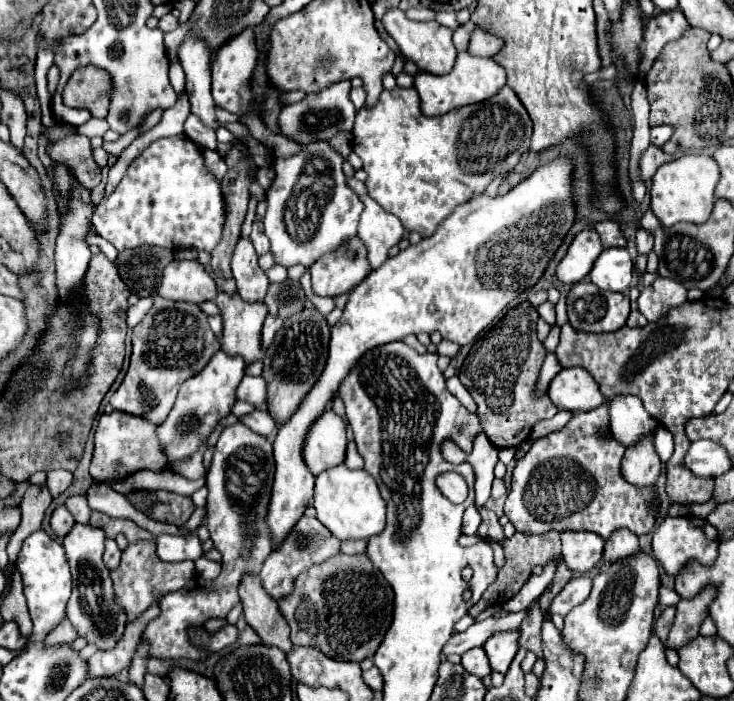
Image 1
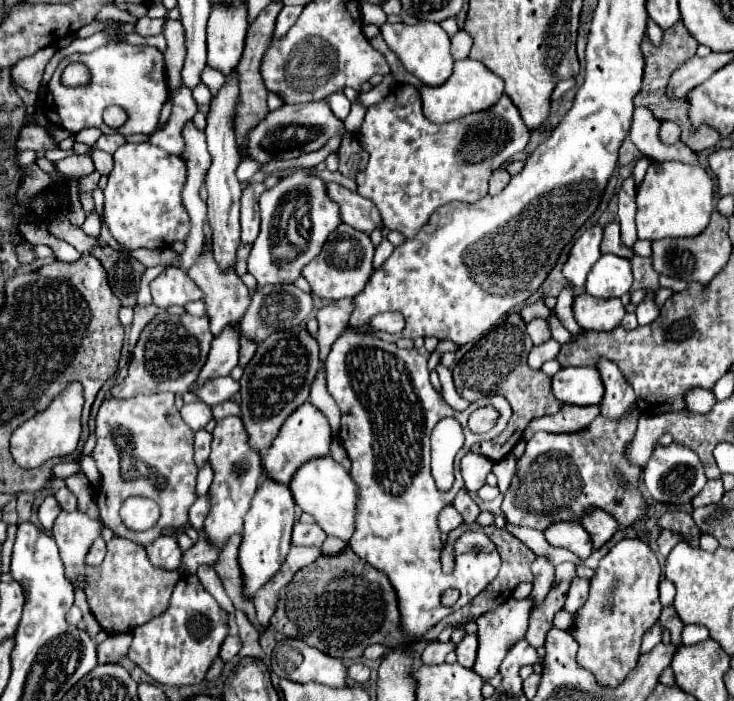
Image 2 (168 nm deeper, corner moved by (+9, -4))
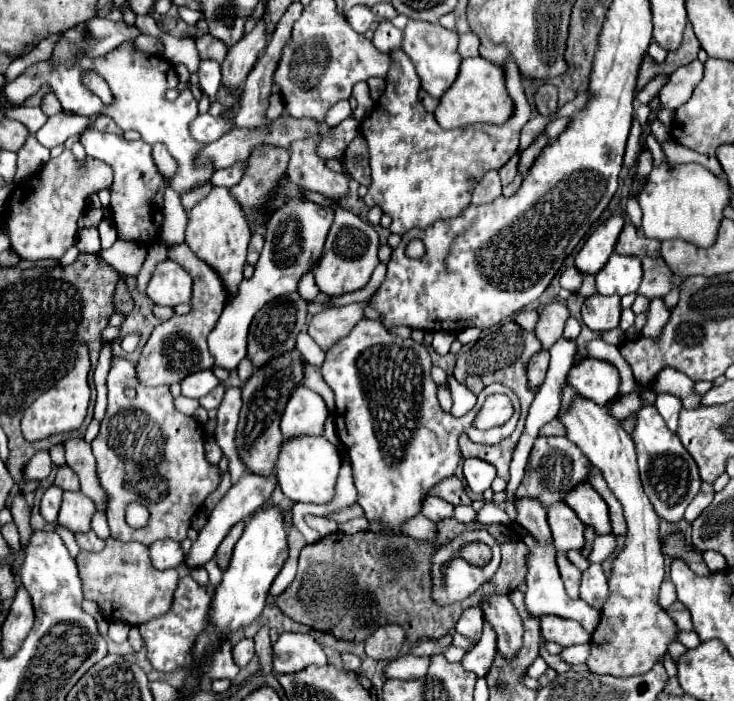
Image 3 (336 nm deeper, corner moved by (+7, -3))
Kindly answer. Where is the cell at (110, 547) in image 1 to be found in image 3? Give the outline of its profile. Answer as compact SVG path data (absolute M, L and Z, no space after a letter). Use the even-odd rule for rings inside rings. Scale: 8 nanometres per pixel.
M95 531L77 533L75 539L77 539L77 545L79 545L81 549L85 549L85 551L95 551L95 553L97 553L97 551L101 551L101 549L105 547L105 541L99 539L99 537L95 535Z

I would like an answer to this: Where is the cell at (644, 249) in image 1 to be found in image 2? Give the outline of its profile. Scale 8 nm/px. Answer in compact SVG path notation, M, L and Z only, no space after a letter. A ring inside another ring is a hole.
M653 162L637 190L637 236L641 240L661 240L697 236L709 224L713 210L713 180L699 164Z

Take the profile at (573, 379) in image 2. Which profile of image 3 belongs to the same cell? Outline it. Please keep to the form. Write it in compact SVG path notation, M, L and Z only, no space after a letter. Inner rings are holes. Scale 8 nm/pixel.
M583 359L569 373L569 385L597 405L607 405L619 393L619 371L599 359Z

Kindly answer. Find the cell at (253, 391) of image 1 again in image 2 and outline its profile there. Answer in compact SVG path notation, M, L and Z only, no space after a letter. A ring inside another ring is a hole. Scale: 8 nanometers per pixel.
M231 376L225 378L215 378L211 382L207 382L201 390L197 390L195 394L207 404L207 406L217 406L221 402L231 400L235 394L239 392L239 382L233 380Z

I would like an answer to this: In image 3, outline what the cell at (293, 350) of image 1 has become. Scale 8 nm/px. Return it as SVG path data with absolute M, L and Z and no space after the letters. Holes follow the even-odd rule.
M293 349L269 361L263 369L255 369L251 379L243 385L245 387L243 409L237 425L235 445L239 449L241 461L247 465L251 473L271 475L271 471L275 471L275 459L283 443L279 421L283 417L283 409L291 391L301 383L301 379L303 379L303 357L297 349Z

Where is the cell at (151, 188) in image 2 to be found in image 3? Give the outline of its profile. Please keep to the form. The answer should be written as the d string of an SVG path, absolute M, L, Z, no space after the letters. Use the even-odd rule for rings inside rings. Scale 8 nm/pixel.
M85 129L79 137L81 145L85 147L87 155L93 159L101 159L107 165L111 165L115 173L115 181L111 187L111 209L115 217L115 227L119 235L127 241L135 243L147 243L151 239L151 221L155 223L157 231L161 229L163 213L161 213L161 197L165 191L165 179L157 171L153 157L151 157L151 145L143 141L127 141L119 135L101 133L97 129Z

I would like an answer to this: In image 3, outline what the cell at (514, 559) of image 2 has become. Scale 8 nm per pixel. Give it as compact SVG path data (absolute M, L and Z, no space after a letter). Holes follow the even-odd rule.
M481 525L481 529L489 531L495 541L501 547L501 565L497 569L497 573L493 575L491 581L487 581L485 585L481 585L471 597L467 597L465 601L459 603L451 603L447 607L439 605L433 601L431 597L431 555L417 555L415 553L415 561L409 565L409 569L391 569L387 565L387 561L383 559L383 551L385 547L389 547L389 543L397 545L397 543L411 543L415 539L407 537L407 535L381 535L381 533L373 533L373 531L359 531L355 535L347 535L347 533L331 533L331 537L323 537L317 543L305 545L301 555L299 555L299 569L297 569L297 577L295 581L279 595L275 597L277 607L289 615L291 619L317 629L317 631L327 631L333 633L339 639L345 641L365 641L373 629L377 625L385 625L385 623L397 623L401 627L405 627L407 631L407 639L409 643L417 643L421 639L425 639L429 635L429 639L439 639L447 633L447 629L451 629L457 619L461 617L461 613L471 607L471 605L479 605L481 597L487 595L495 595L495 593L511 593L515 591L521 583L525 583L525 575L527 575L527 547L521 541L521 537L515 533L515 529L505 527L505 525Z

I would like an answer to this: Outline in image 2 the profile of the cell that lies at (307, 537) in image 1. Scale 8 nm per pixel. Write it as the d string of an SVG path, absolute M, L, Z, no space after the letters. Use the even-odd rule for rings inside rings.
M301 524L293 526L293 546L317 546L321 548L327 534L317 524Z

